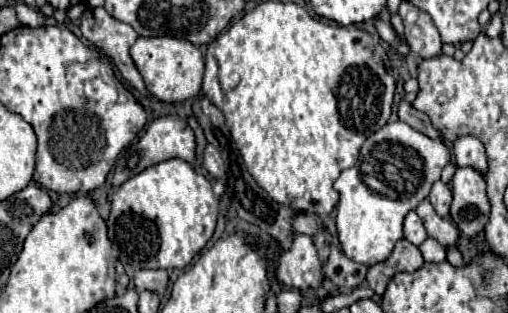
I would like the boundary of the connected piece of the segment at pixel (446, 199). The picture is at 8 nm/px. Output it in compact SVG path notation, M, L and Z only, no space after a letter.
M437 180L431 188L431 194L429 194L429 202L431 206L435 208L435 212L439 216L449 216L449 206L451 206L451 188L447 184L443 184L441 180Z

